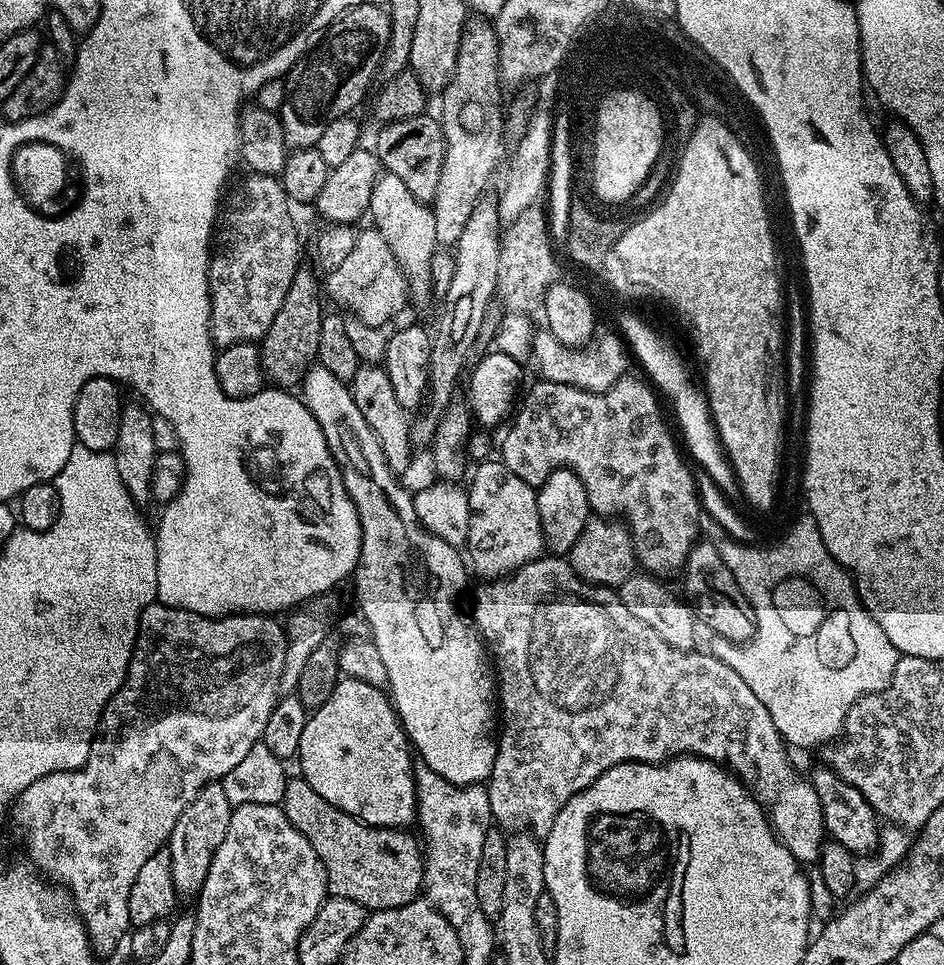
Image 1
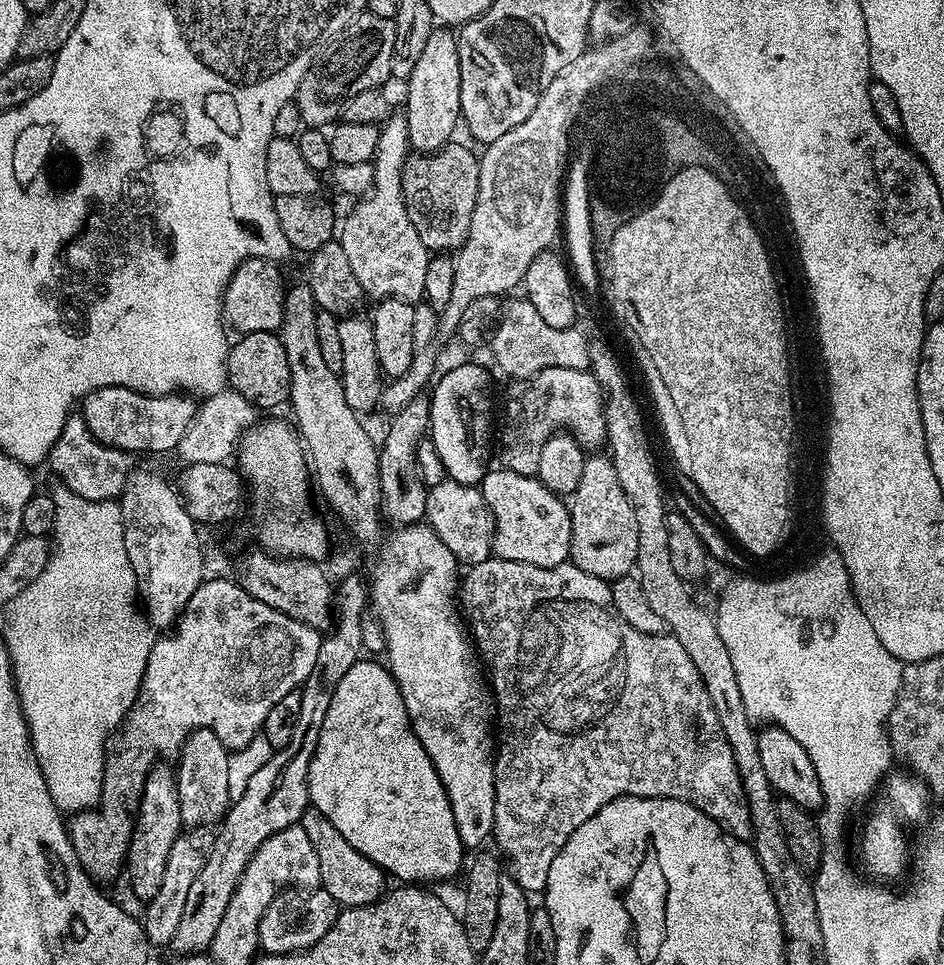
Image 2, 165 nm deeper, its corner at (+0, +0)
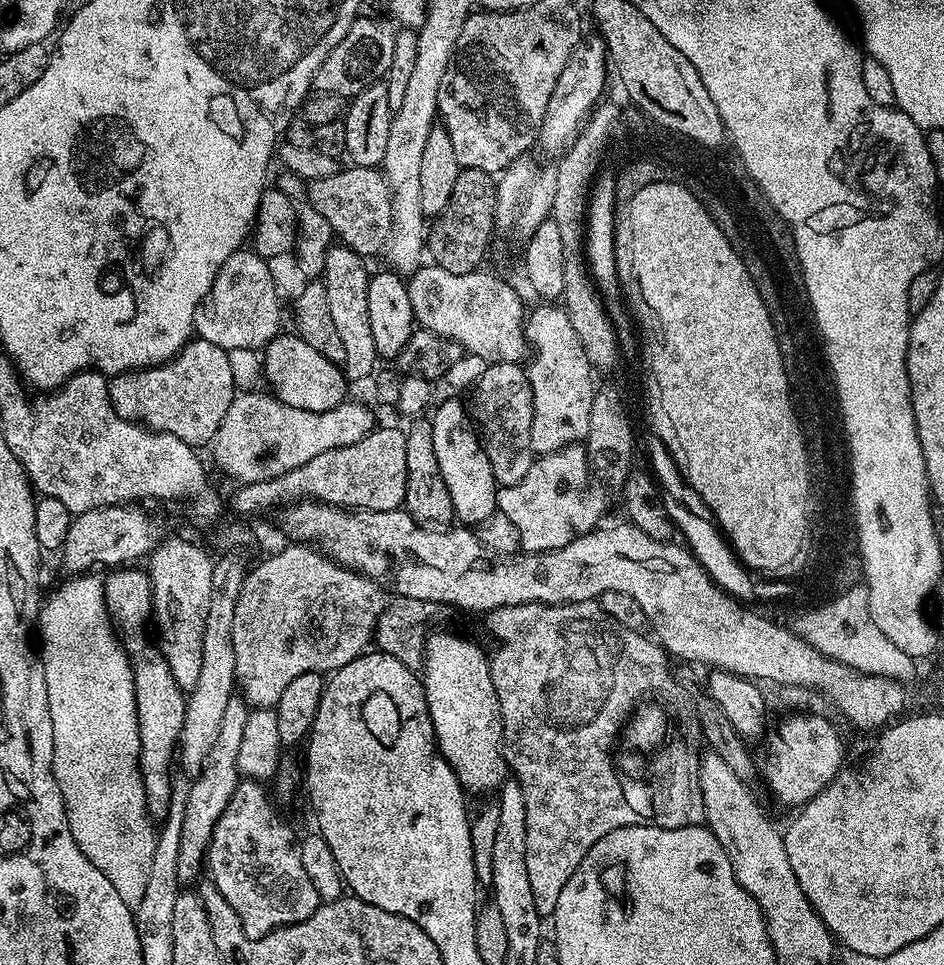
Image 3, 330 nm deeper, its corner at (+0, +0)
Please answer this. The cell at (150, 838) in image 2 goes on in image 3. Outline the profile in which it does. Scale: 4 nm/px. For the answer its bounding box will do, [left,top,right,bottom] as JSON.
[104,566,187,818]

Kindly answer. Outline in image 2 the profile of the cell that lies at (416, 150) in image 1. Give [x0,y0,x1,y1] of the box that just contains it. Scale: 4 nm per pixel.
[402,142,480,254]

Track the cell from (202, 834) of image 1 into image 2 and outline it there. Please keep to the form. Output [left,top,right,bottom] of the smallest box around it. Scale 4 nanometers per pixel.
[175,728,232,830]

